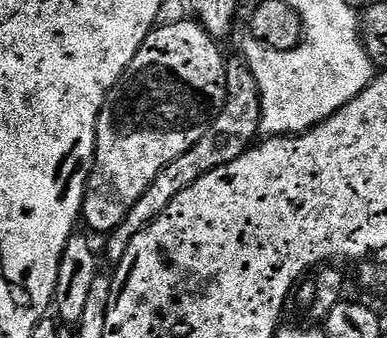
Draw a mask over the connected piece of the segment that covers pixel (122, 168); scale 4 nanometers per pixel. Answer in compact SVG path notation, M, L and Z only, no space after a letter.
M190 18L155 27L144 38L140 50L124 70L117 86L106 95L106 101L98 115L94 165L90 167L80 217L81 223L86 223L91 228L91 233L115 232L120 222L124 222L128 210L132 210L132 206L140 202L144 190L152 186L155 178L173 160L180 158L180 154L192 150L192 146L196 146L196 142L204 138L226 101L227 57L222 56L218 44L219 41L208 35L201 24Z

